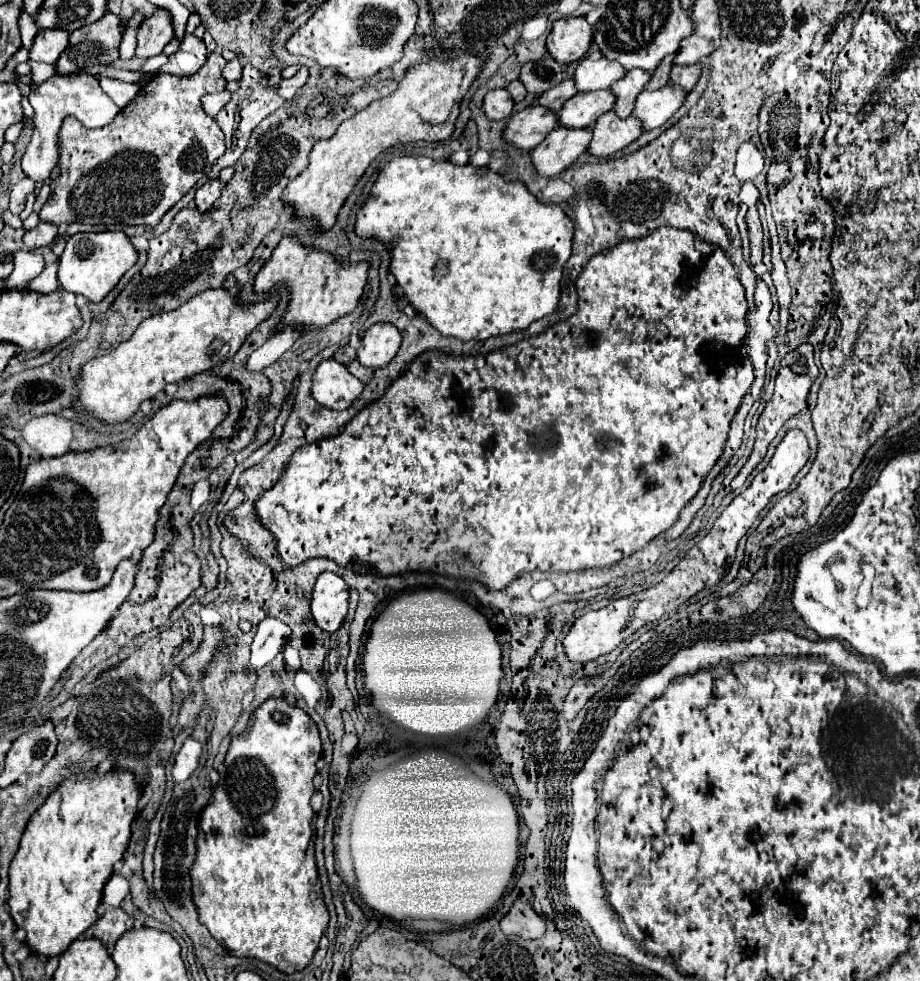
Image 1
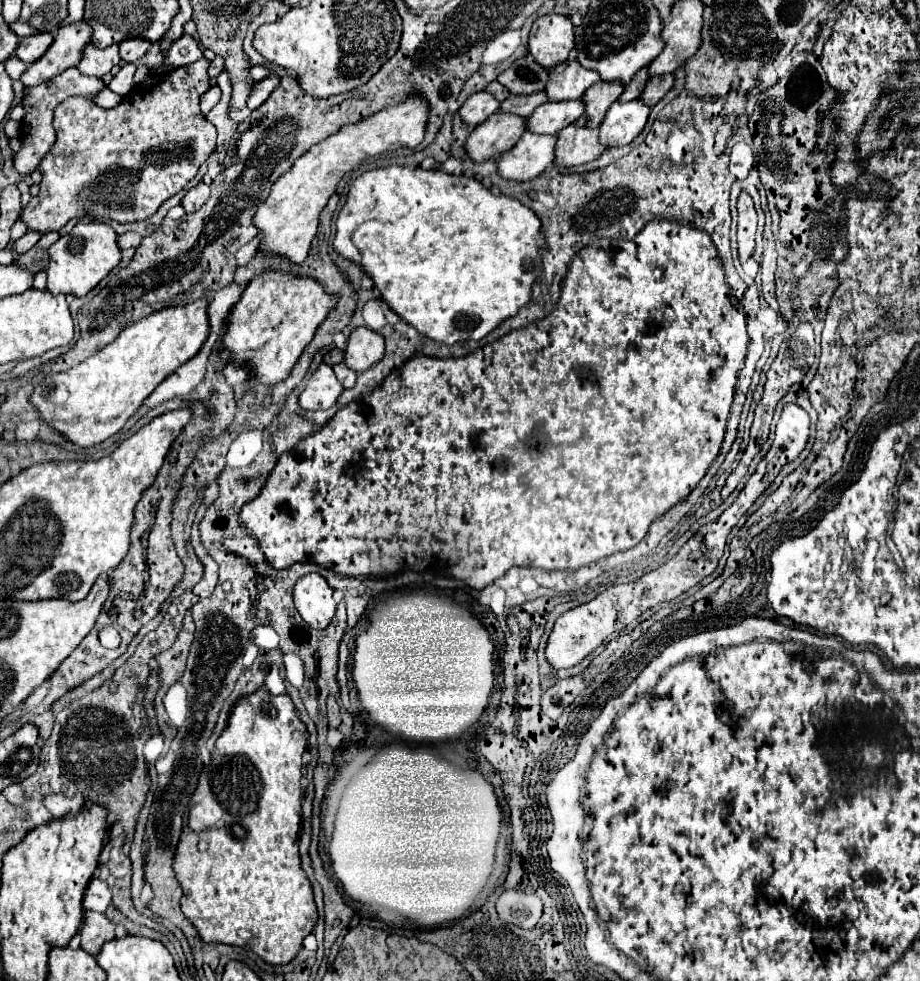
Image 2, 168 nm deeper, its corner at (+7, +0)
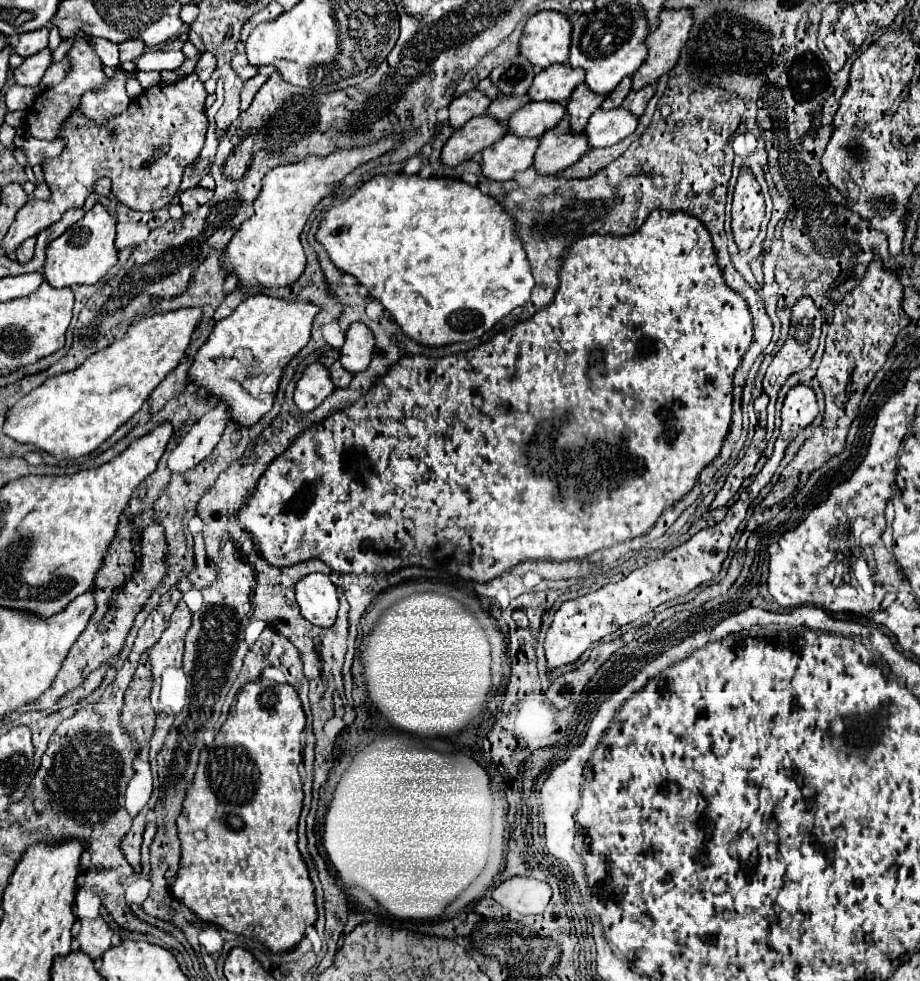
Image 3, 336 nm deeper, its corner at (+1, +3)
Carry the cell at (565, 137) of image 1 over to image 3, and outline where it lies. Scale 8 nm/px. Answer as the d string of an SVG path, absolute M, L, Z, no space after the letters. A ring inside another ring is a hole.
M507 132L495 146L481 152L483 174L497 182L511 180L513 174L533 166L537 148L539 138L519 138Z

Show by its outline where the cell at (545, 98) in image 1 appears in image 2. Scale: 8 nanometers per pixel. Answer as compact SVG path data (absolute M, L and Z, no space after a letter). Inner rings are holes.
M531 93L531 95L509 95L503 103L501 103L501 111L505 113L515 113L519 117L529 117L535 107L539 107L541 103L545 103L547 97L545 93Z

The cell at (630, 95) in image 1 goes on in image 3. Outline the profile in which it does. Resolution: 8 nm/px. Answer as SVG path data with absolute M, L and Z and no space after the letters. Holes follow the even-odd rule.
M579 84L575 92L571 94L571 100L567 102L567 116L571 120L573 132L583 132L591 114L599 110L599 106L605 102L607 94L595 94L593 90L587 90L585 84Z

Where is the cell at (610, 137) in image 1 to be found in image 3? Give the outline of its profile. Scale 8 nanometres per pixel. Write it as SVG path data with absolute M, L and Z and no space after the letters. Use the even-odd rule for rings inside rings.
M563 122L543 134L539 152L535 154L535 170L539 174L557 174L573 166L589 148L587 134L575 134L569 122Z

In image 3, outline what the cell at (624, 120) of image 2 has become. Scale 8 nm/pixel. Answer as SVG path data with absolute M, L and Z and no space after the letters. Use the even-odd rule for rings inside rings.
M625 108L597 110L585 128L591 148L607 148L619 140L631 136L639 124L639 118Z

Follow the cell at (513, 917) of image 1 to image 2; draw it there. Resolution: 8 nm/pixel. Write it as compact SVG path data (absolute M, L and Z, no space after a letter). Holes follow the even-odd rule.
M507 889L497 899L497 913L501 921L515 923L523 929L533 929L543 913L543 901L521 889Z

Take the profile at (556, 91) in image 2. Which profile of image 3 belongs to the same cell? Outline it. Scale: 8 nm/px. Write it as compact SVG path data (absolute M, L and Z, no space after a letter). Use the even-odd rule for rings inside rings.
M555 64L541 70L535 76L529 96L533 100L565 102L567 98L571 98L575 86L579 86L583 78L585 78L585 72L579 68L571 68L569 64Z

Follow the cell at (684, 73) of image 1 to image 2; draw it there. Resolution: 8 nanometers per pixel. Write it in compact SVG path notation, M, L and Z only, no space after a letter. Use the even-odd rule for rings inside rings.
M659 75L659 77L653 77L647 81L639 101L643 101L645 105L655 105L673 85L673 75Z

